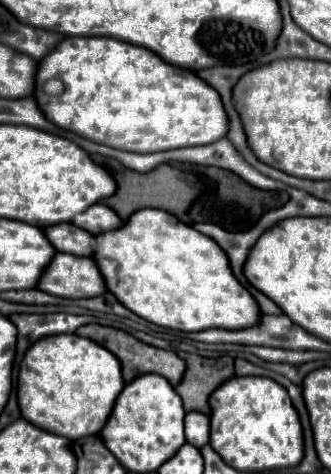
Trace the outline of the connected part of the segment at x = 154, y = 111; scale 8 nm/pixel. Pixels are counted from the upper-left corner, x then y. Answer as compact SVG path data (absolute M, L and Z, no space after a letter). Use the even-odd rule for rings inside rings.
M66 37L46 59L40 61L38 67L36 101L44 115L54 125L66 131L74 131L90 141L122 151L154 153L178 147L210 145L226 137L228 115L218 91L200 79L194 71L172 67L150 49L108 37ZM48 79L60 79L64 83L64 93L44 93L42 85Z

